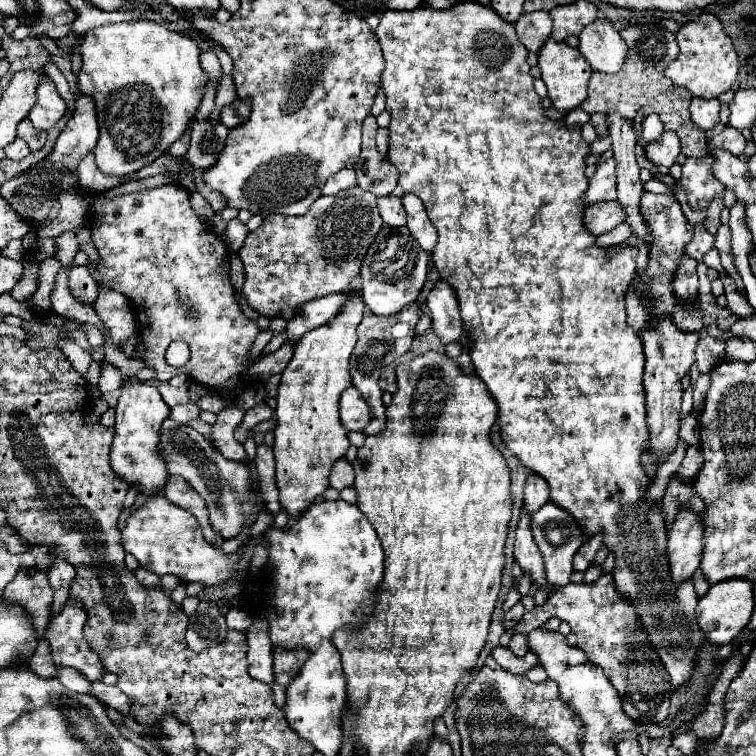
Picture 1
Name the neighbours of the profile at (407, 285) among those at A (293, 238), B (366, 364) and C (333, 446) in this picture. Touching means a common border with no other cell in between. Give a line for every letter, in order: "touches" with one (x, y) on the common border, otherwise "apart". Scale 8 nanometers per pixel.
A: touches (366, 252)
B: touches (391, 315)
C: touches (363, 299)

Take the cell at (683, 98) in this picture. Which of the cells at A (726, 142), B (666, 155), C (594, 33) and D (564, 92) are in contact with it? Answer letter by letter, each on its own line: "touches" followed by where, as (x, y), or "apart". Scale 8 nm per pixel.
A: touches (707, 147)
B: touches (677, 136)
C: touches (624, 60)
D: touches (587, 89)

